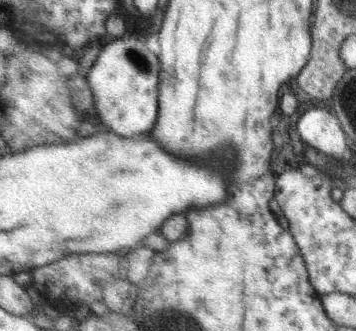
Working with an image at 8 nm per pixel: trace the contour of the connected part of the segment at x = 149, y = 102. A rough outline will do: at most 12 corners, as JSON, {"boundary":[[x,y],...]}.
{"boundary":[[107,40],[88,71],[95,113],[126,139],[157,120],[159,60]]}

